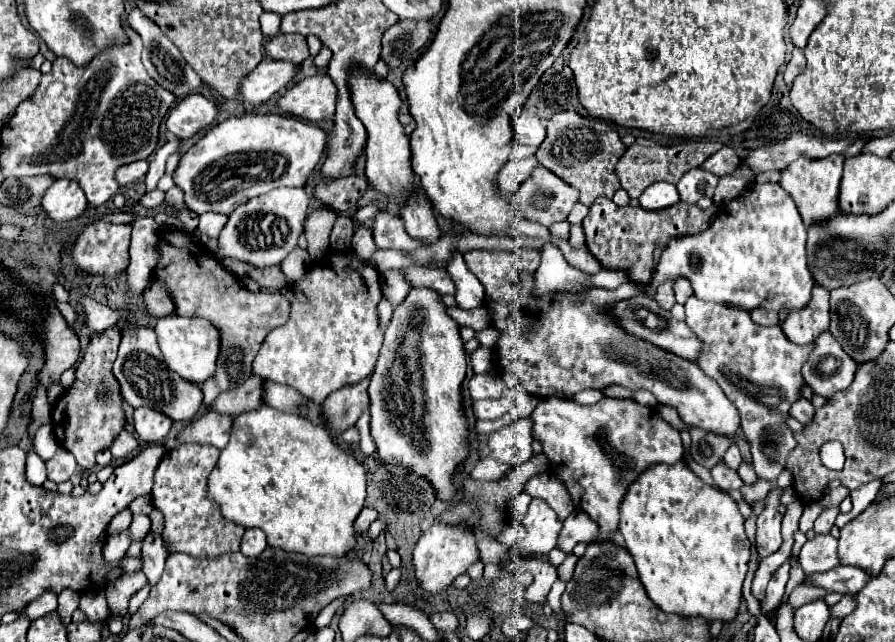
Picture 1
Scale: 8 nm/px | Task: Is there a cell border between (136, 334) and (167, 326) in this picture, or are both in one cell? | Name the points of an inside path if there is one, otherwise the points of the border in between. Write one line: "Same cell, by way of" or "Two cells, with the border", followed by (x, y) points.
Two cells, with the border (154, 329), (158, 345), (162, 350), (168, 369), (176, 372), (186, 381), (191, 381), (201, 386)

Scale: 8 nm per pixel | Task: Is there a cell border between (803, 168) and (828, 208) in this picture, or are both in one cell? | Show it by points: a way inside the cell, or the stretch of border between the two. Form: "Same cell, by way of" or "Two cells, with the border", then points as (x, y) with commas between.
Same cell, by way of (807, 189)

